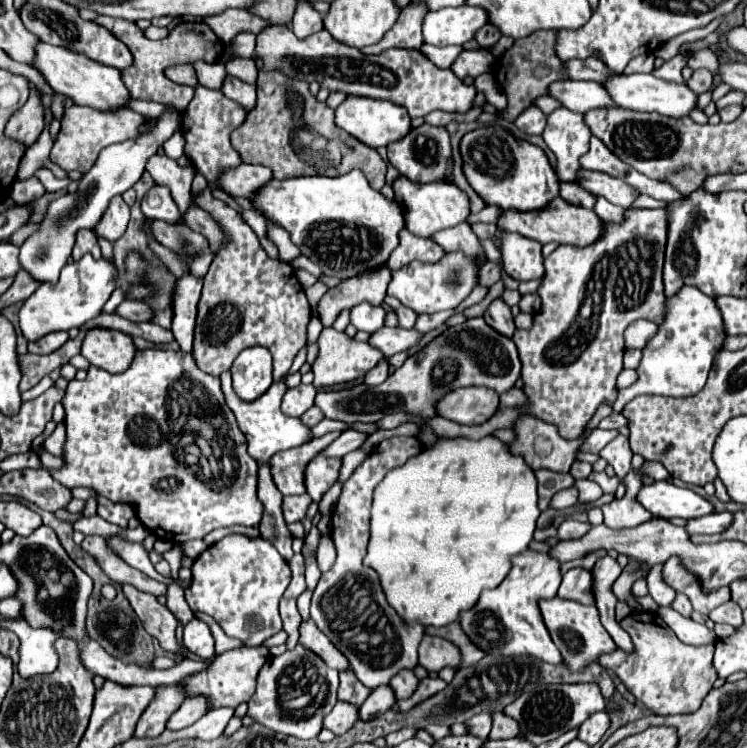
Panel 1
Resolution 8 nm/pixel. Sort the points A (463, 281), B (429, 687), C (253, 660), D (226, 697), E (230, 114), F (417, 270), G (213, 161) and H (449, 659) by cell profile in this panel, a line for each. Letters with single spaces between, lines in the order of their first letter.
A F
B
C D
E G
H

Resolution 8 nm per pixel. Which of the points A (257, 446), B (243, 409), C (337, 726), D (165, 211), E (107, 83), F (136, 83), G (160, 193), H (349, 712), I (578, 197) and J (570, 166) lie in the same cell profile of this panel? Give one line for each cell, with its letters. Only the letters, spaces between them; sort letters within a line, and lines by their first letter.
A B
C H
D G
E
F
I
J

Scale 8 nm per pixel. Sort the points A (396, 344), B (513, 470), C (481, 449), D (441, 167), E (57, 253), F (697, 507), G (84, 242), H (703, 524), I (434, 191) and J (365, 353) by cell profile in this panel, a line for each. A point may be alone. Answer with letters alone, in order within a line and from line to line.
A
B C
D
E
F
G
H
I
J

